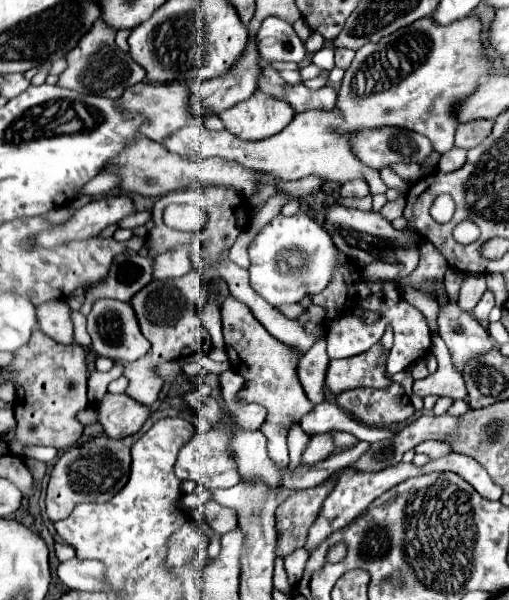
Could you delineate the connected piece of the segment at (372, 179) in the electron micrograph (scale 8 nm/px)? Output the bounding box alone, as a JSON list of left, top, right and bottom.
[163,16,489,194]

